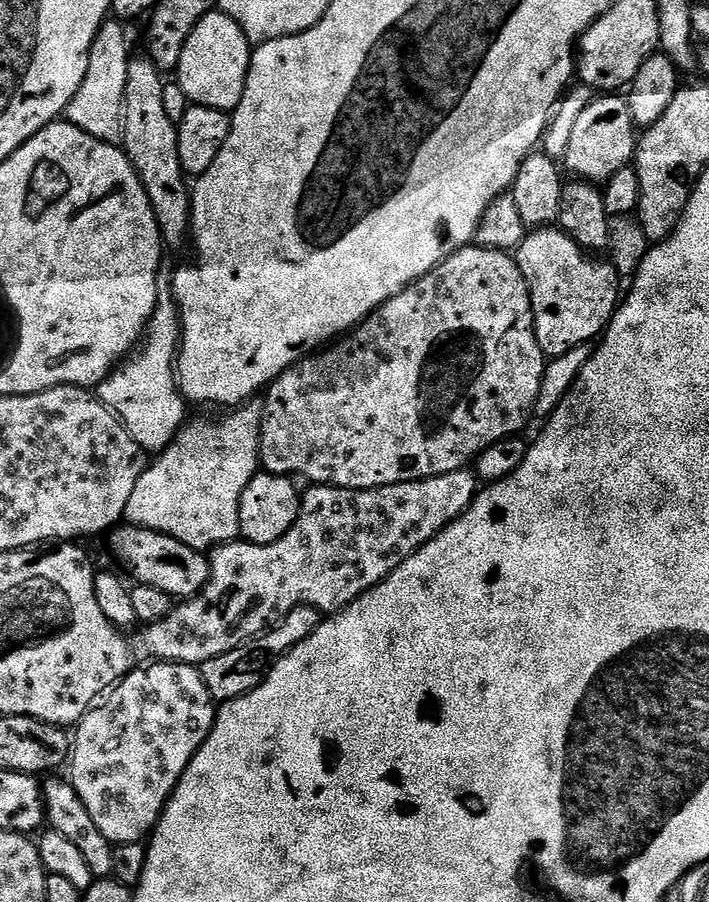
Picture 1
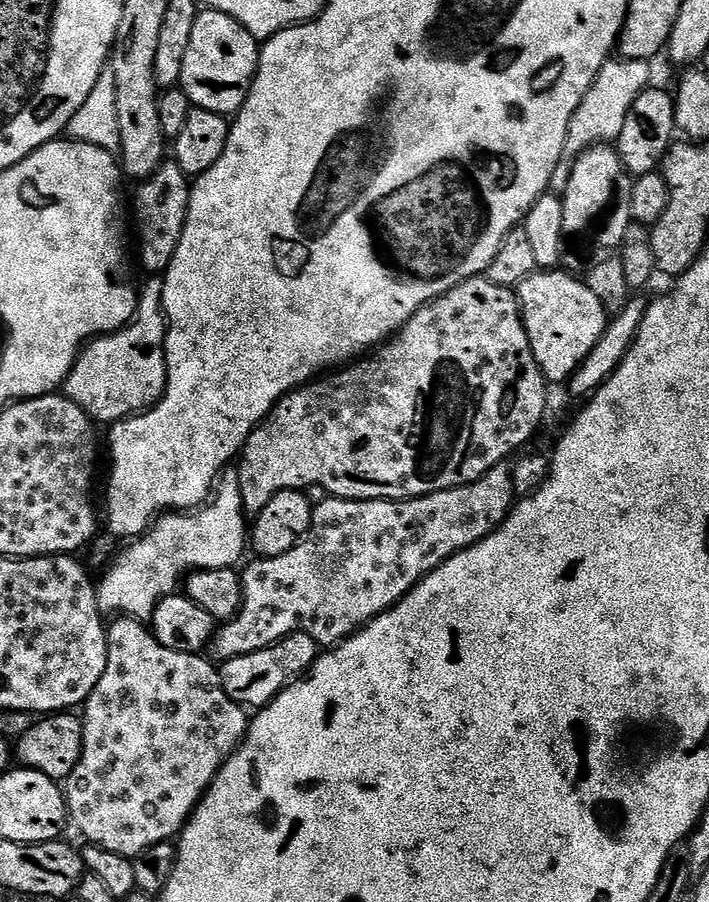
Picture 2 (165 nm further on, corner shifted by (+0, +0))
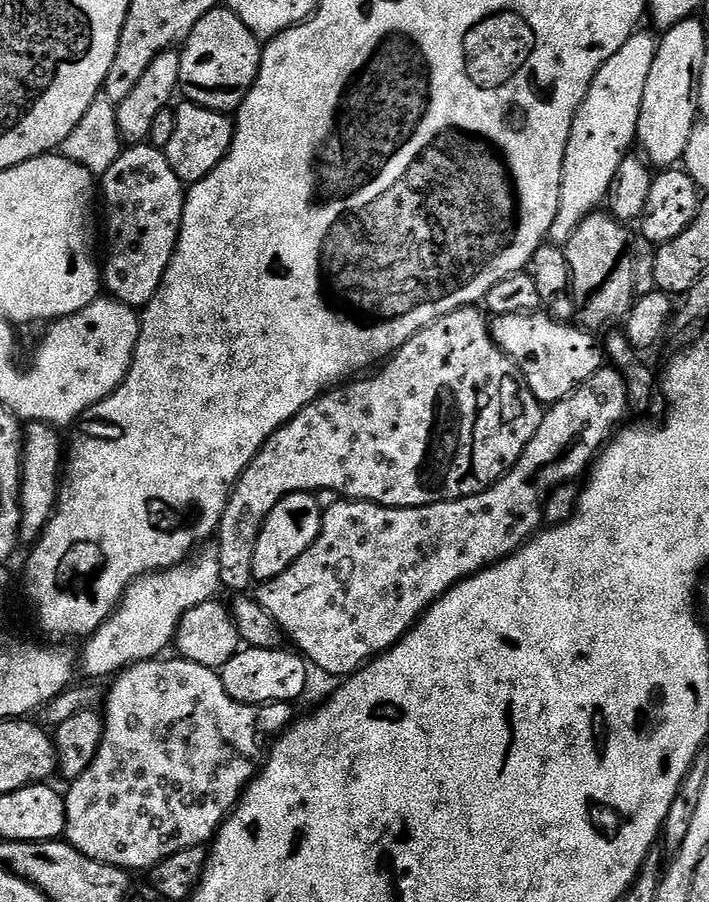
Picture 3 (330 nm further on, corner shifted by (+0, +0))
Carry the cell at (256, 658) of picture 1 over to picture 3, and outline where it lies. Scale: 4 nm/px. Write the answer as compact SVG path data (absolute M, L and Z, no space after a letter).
M245 647L236 656L219 669L220 680L226 686L232 700L239 704L282 704L293 702L308 688L310 665L303 655L295 651L284 652L280 648Z

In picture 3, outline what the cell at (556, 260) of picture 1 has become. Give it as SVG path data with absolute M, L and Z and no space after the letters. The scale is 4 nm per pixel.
M537 310L497 316L490 327L493 340L519 366L525 382L541 405L551 406L583 386L606 359L603 347L592 337L595 335L589 329L542 313Z

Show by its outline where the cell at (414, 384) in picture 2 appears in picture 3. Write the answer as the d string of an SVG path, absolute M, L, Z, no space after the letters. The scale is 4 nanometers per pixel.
M476 306L459 308L450 314L446 314L440 320L435 320L433 324L426 326L418 334L414 334L414 338L410 338L410 342L403 344L391 359L383 365L385 368L381 372L373 371L368 374L373 374L373 376L365 375L360 378L365 378L365 380L357 379L352 382L357 382L357 384L349 383L344 386L349 386L349 388L341 387L339 390L325 392L323 396L305 406L290 422L283 424L264 443L260 453L253 458L250 466L240 475L240 481L233 488L232 496L228 500L226 510L220 519L218 529L220 552L218 551L218 559L220 562L220 583L225 589L229 588L232 594L244 594L249 591L248 587L254 584L252 571L254 570L255 538L260 533L261 526L266 522L270 510L274 510L274 506L278 506L278 502L282 502L282 498L286 498L290 494L295 492L315 494L322 490L334 490L338 492L341 498L367 500L370 504L381 504L387 508L421 508L427 504L437 504L443 500L461 500L479 492L485 492L487 488L494 487L516 465L522 450L526 450L526 446L534 438L534 434L544 417L545 409L538 397L530 390L530 386L525 382L519 366L493 340L489 317L483 311L480 313L480 310Z

